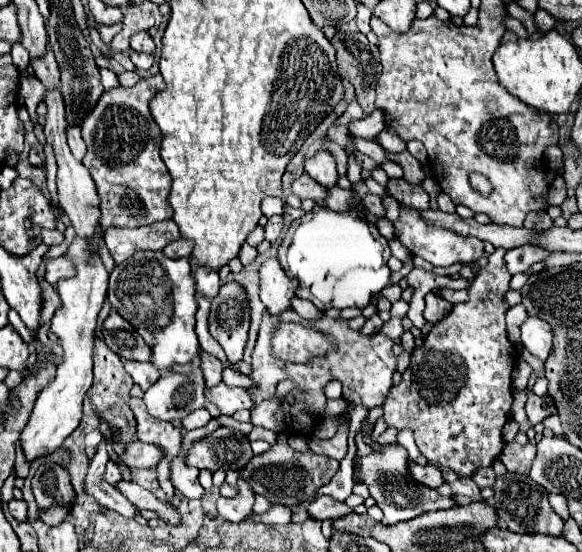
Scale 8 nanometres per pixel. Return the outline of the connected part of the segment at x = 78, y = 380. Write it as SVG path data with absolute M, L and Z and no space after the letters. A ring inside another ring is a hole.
M98 225L92 237L76 235L64 253L64 259L68 259L74 265L76 275L70 279L60 279L56 283L62 305L54 313L50 323L50 333L56 335L64 353L62 363L56 367L54 379L38 393L30 421L20 435L22 449L28 461L52 453L56 447L60 447L62 441L78 427L82 419L82 401L86 391L92 387L92 365L94 365L92 351L96 339L98 313L106 301L108 275L110 275L100 257L100 243L102 243L102 227Z

